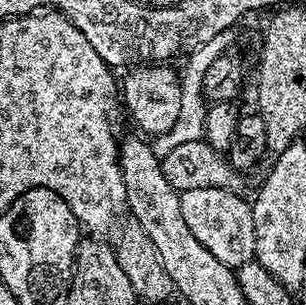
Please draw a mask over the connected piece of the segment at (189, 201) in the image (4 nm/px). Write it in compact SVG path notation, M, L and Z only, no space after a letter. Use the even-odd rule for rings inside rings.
M188 189L180 194L180 213L184 213L184 222L188 229L192 229L192 237L216 257L216 261L226 263L229 267L239 268L254 259L254 226L252 225L253 206L242 200L243 196L237 191L225 191L224 189Z

